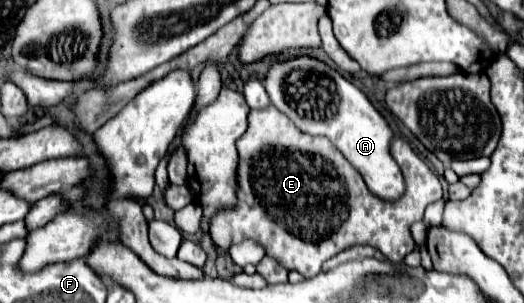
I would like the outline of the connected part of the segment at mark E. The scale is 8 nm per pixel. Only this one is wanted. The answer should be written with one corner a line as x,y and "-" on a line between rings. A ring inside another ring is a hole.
273,105
269,109
253,109
249,113
249,127
237,141
237,151
241,159
237,171
239,203
233,211
219,211
213,217
209,231
213,243
227,251
231,245
251,239
265,249
267,257
275,259
287,269
299,271
307,279
317,275
327,259
353,245
371,245
379,249
391,263
403,263
405,255
415,249
415,241
409,231
411,223
421,221
425,207
443,197
441,183
433,171
412,147
395,137
391,143
391,153
403,171
407,191
397,203
377,199
371,195
357,169
353,169
353,165
341,157
327,137
311,137
301,133
293,121
289,121
289,117
285,117
281,111
273,109

